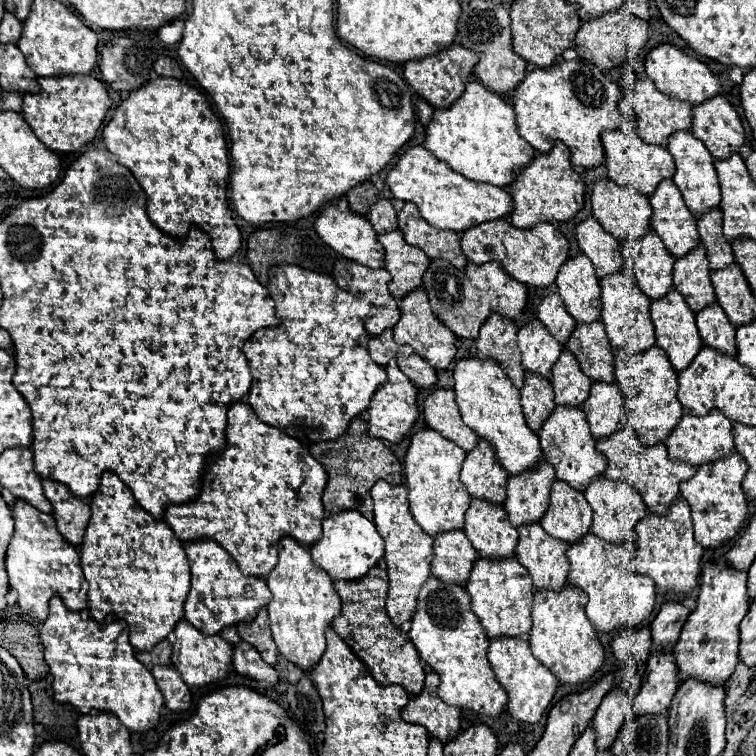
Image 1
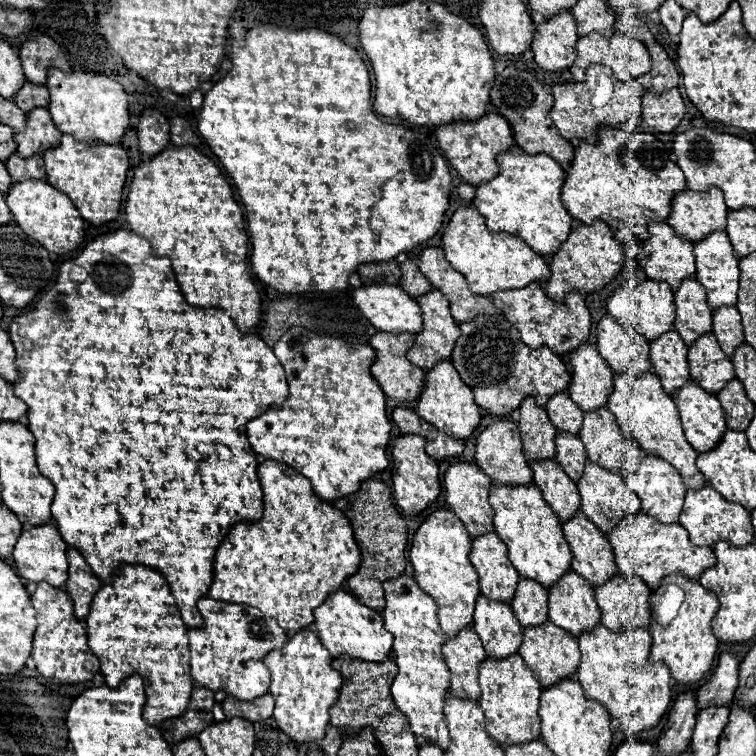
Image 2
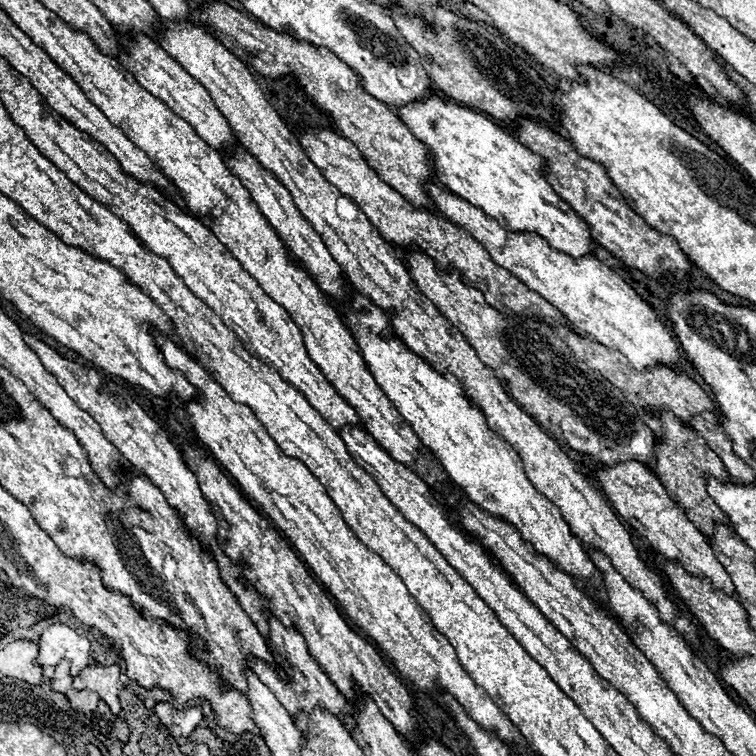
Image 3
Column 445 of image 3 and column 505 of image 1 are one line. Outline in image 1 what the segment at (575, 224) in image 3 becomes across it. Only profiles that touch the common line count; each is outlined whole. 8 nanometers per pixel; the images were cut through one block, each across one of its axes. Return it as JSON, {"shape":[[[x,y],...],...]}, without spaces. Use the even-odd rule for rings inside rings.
{"shape":[[[468,82],[460,100],[456,100],[450,108],[434,110],[432,120],[426,126],[424,148],[466,178],[500,188],[510,186],[516,178],[516,168],[536,156],[536,150],[516,130],[514,108],[478,82]]]}

